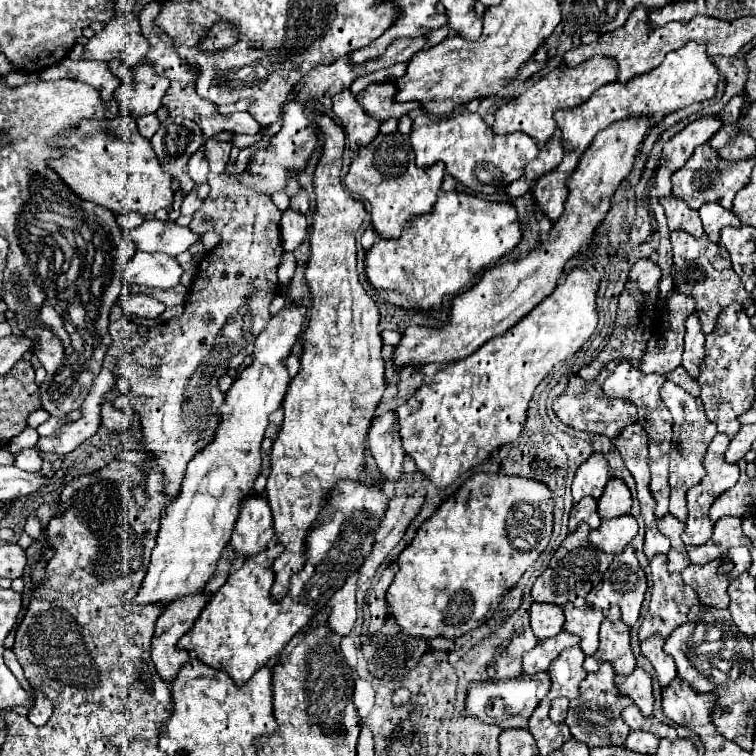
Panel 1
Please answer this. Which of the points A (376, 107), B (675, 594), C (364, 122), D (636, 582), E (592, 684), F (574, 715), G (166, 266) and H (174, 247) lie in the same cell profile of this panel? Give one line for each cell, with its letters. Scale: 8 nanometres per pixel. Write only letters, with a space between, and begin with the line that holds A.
A
B
C
D
E F
G
H

